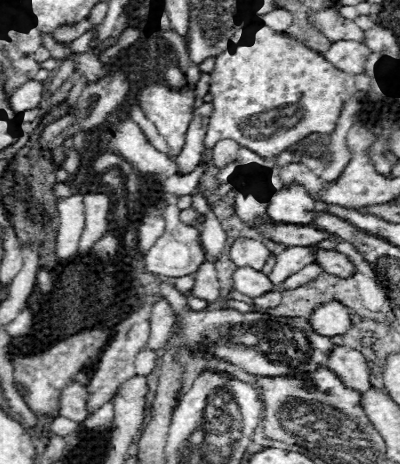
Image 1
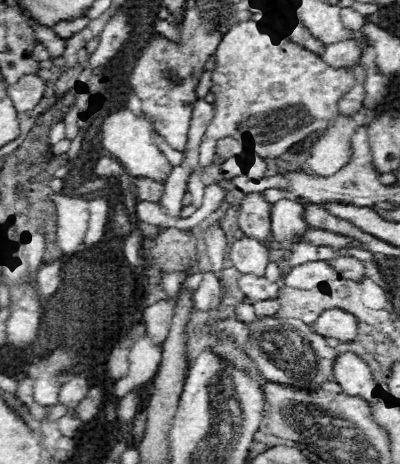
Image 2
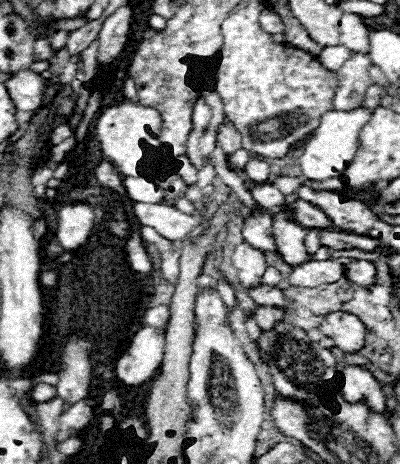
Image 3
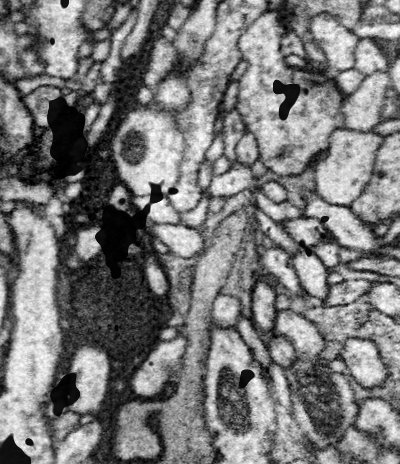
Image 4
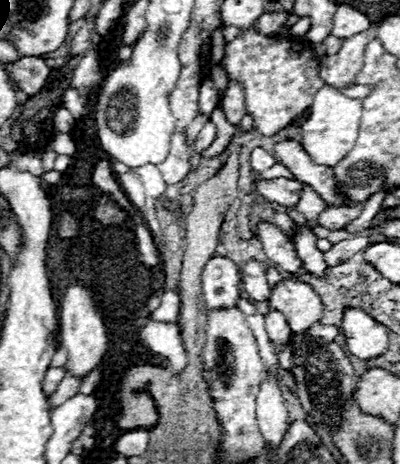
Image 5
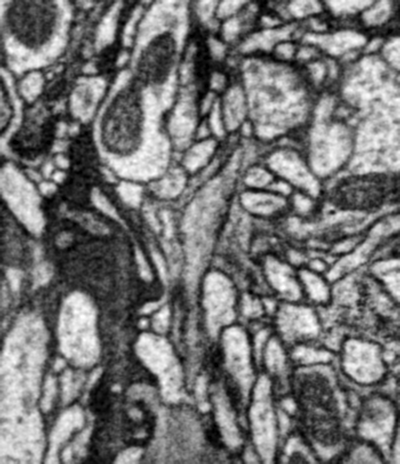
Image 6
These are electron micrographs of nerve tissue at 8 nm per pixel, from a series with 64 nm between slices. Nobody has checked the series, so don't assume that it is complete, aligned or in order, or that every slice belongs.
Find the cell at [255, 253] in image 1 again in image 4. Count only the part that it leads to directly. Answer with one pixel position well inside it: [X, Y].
[264, 313]

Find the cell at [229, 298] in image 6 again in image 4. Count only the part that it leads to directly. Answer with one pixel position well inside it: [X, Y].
[226, 311]

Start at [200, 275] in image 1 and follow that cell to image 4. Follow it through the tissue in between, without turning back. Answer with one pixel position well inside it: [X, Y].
[238, 410]

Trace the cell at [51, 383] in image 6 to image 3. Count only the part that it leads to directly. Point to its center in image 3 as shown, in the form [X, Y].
[43, 392]

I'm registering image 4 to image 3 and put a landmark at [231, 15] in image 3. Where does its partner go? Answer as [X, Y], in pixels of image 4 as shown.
[250, 35]

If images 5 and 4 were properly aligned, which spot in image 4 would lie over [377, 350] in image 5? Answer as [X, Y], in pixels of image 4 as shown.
[384, 390]

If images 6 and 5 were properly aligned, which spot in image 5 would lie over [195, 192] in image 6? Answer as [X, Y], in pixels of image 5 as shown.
[198, 177]

